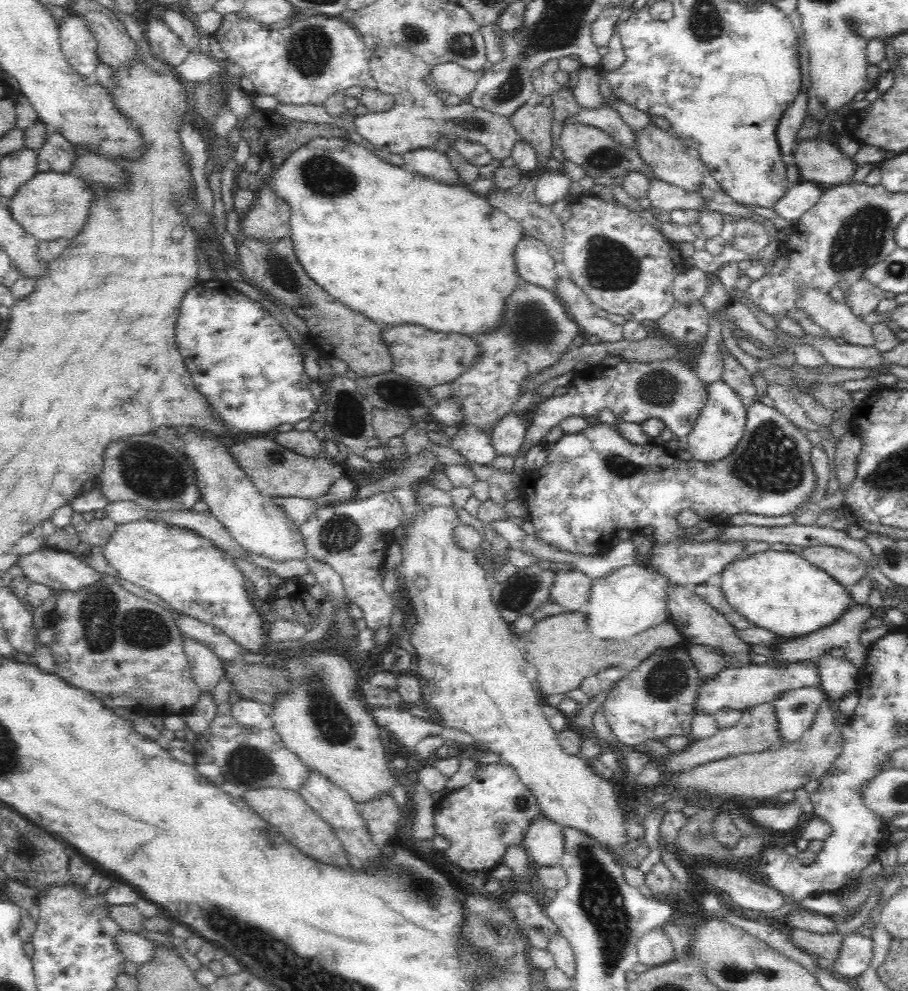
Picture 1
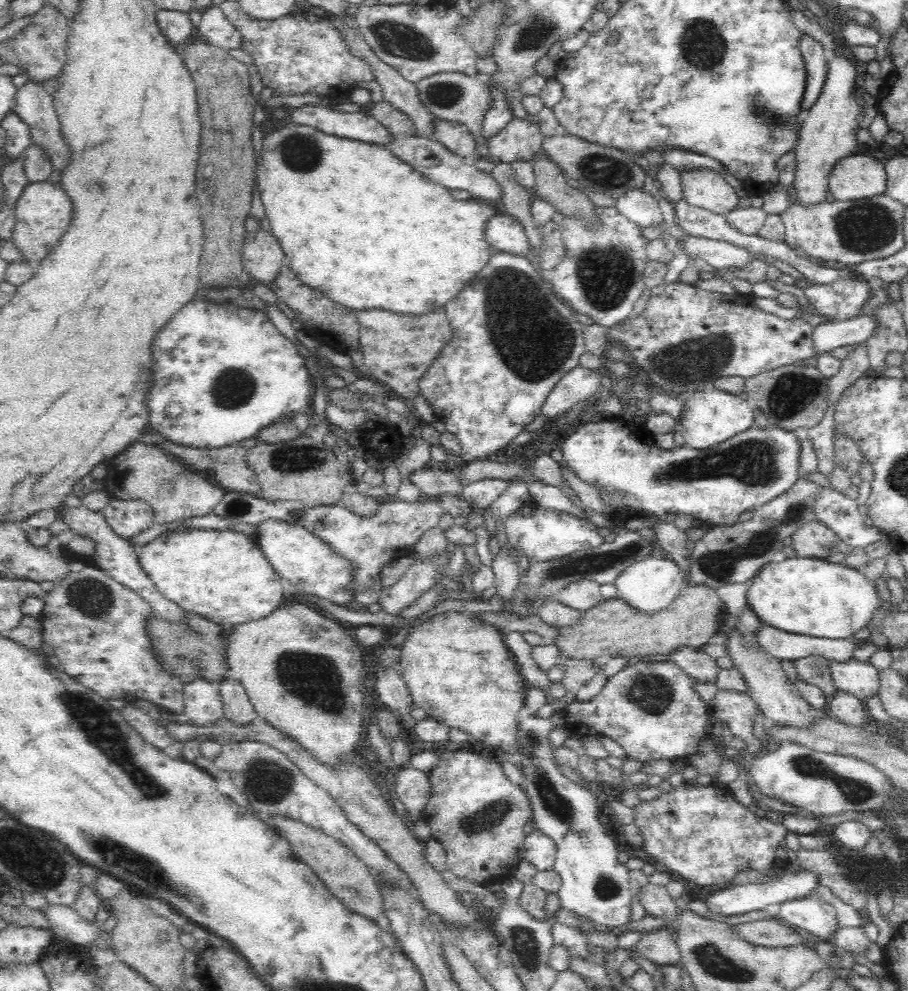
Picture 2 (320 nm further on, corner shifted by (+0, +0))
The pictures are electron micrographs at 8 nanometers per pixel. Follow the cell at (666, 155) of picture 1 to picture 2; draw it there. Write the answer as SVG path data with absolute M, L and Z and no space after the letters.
M710 170L682 171L684 200L688 204L726 216L738 208L738 191L721 174Z

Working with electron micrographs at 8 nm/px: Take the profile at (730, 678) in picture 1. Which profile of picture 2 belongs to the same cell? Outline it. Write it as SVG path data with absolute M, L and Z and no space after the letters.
M867 661L833 662L829 666L836 691L867 701L880 688L880 670Z

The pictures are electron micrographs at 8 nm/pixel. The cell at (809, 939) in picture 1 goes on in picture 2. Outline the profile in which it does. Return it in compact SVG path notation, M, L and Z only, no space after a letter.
M756 920L756 922L736 924L732 927L736 929L736 935L740 939L750 944L760 944L760 946L788 946L790 944L792 946L792 944L802 942L800 934L796 934L792 928L786 928L774 920Z

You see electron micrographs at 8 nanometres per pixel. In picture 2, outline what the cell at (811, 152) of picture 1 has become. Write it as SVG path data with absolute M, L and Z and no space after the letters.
M872 156L843 158L829 176L829 192L837 201L869 199L887 192L885 166Z

